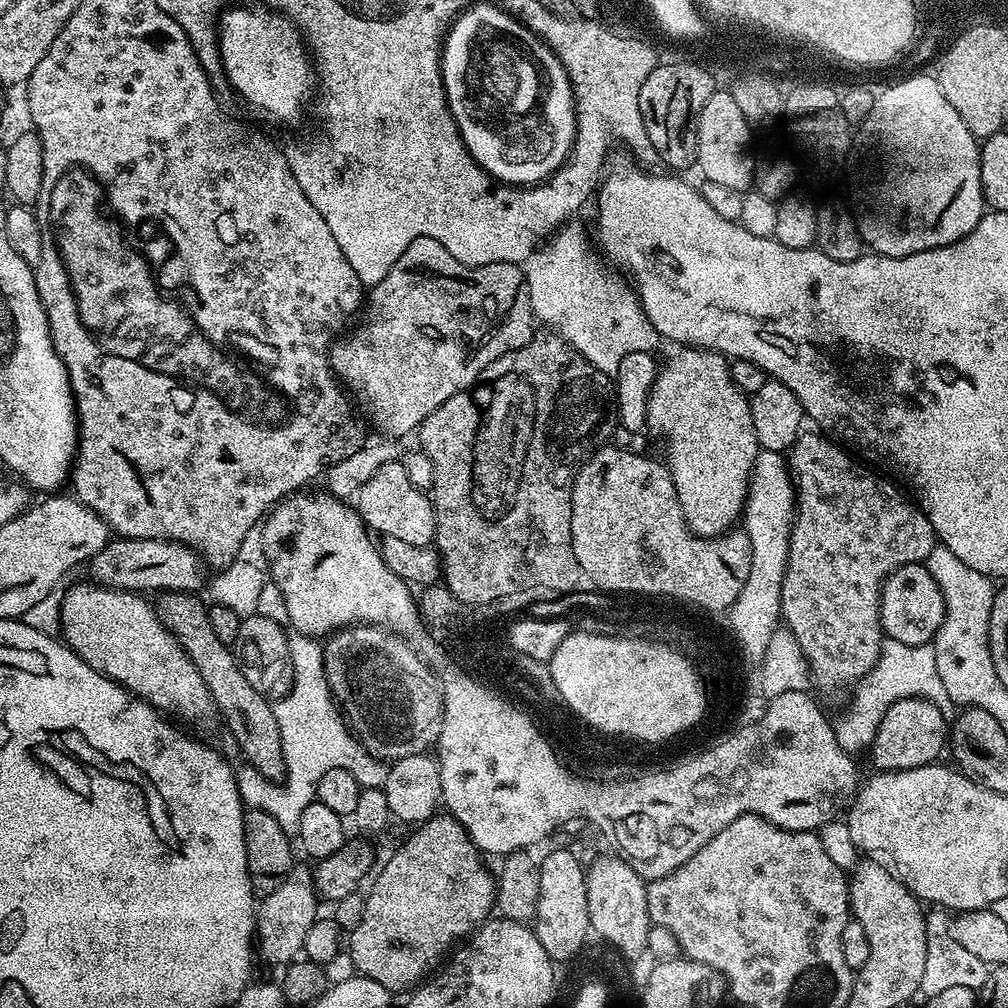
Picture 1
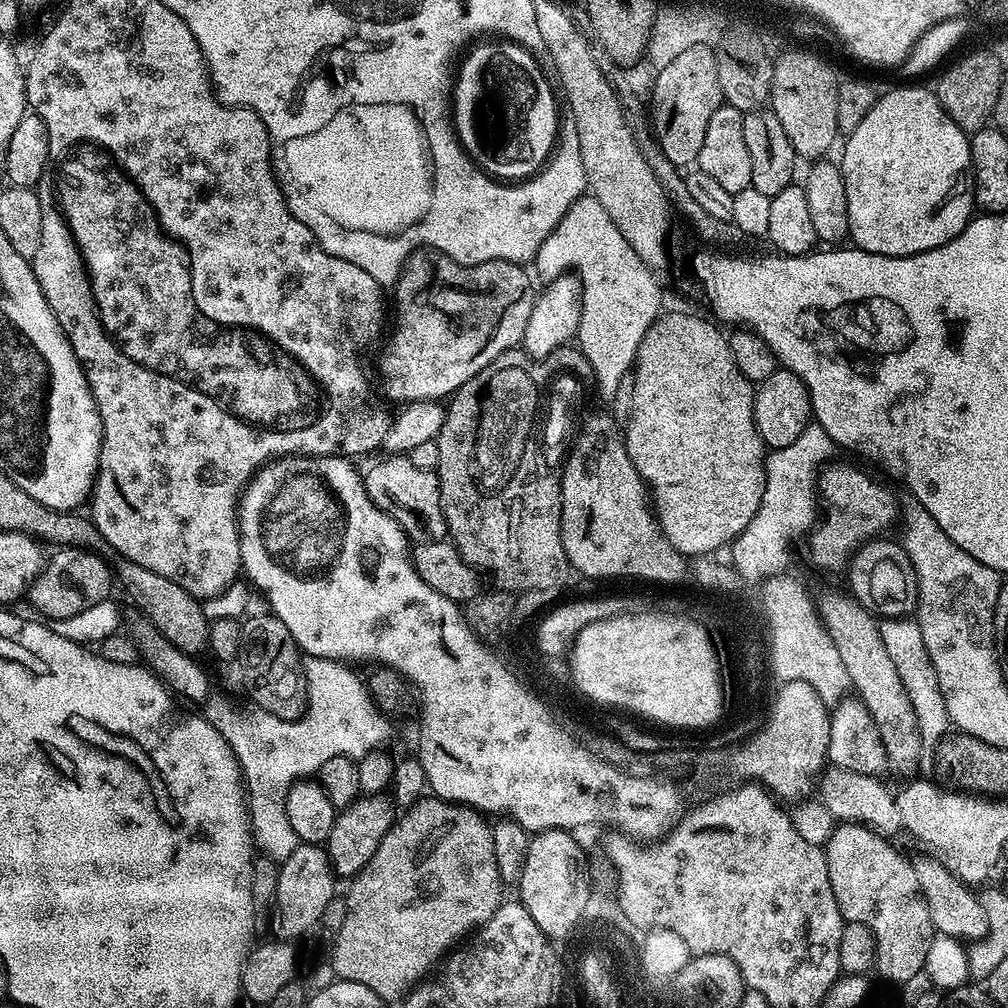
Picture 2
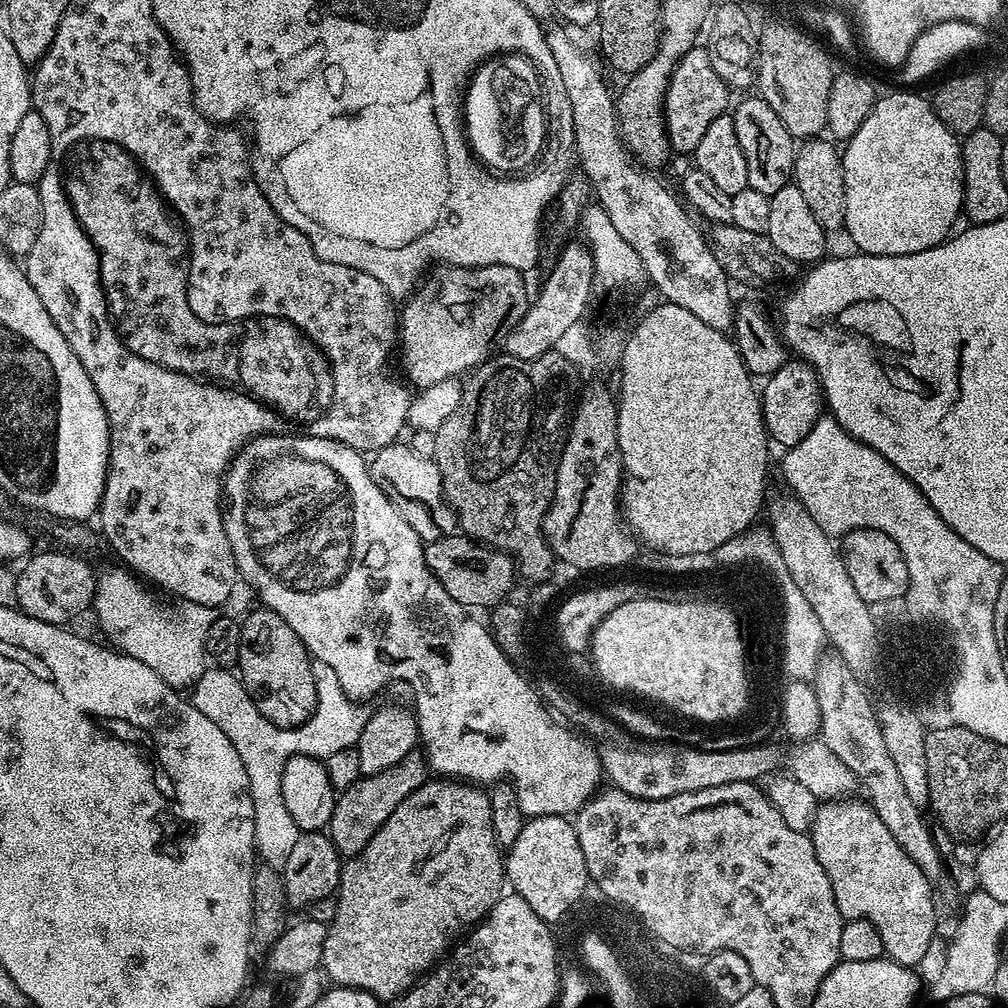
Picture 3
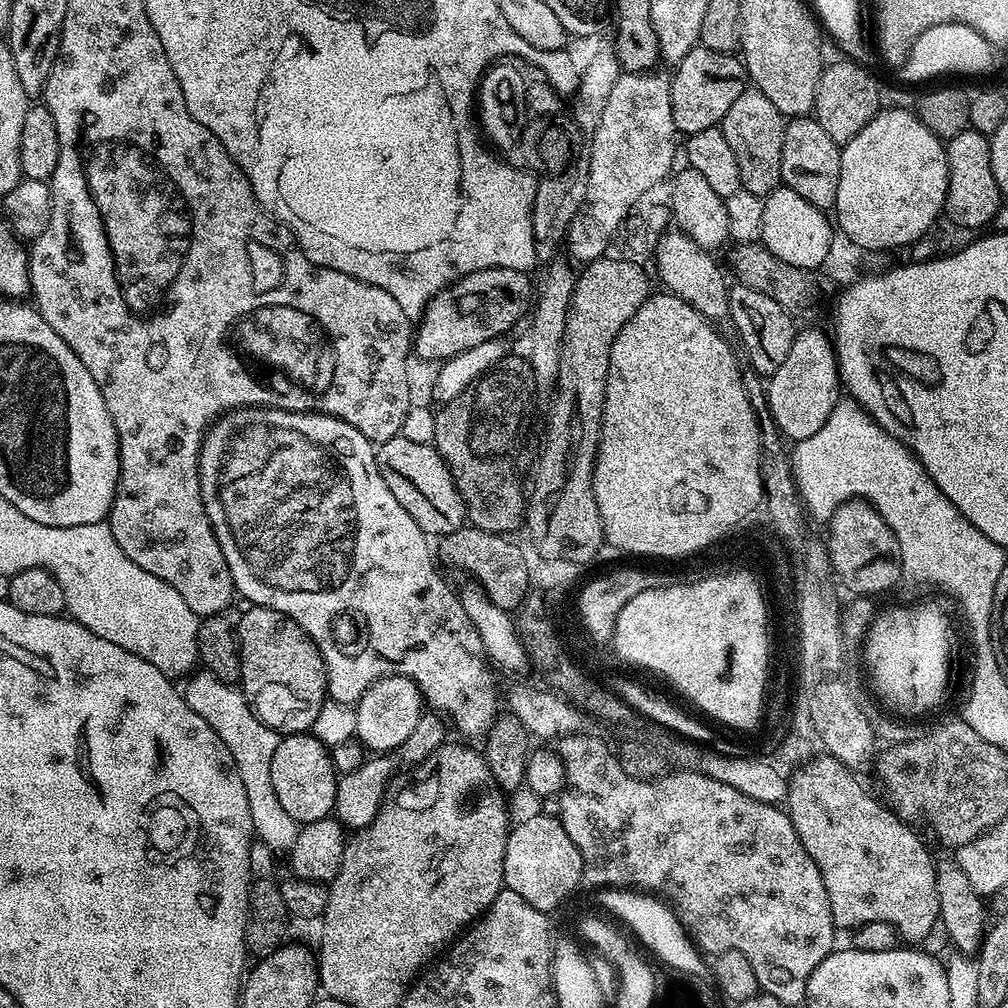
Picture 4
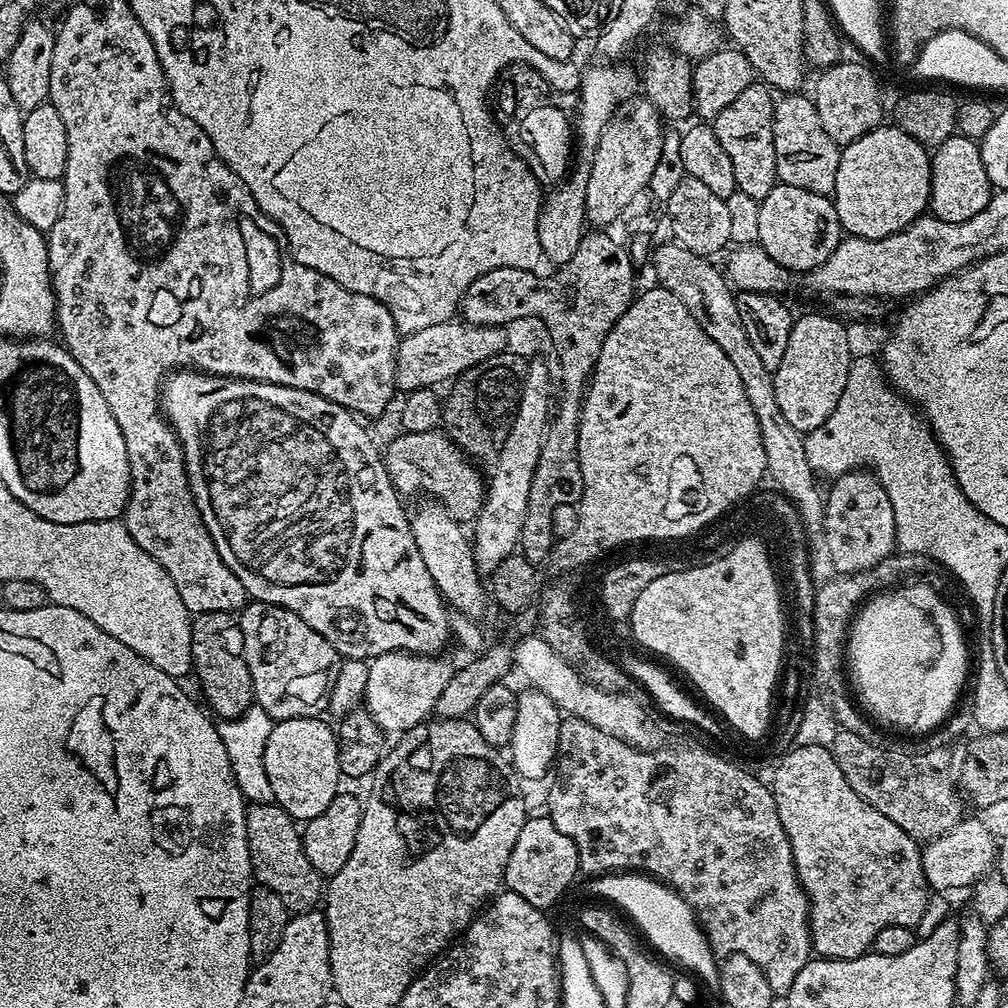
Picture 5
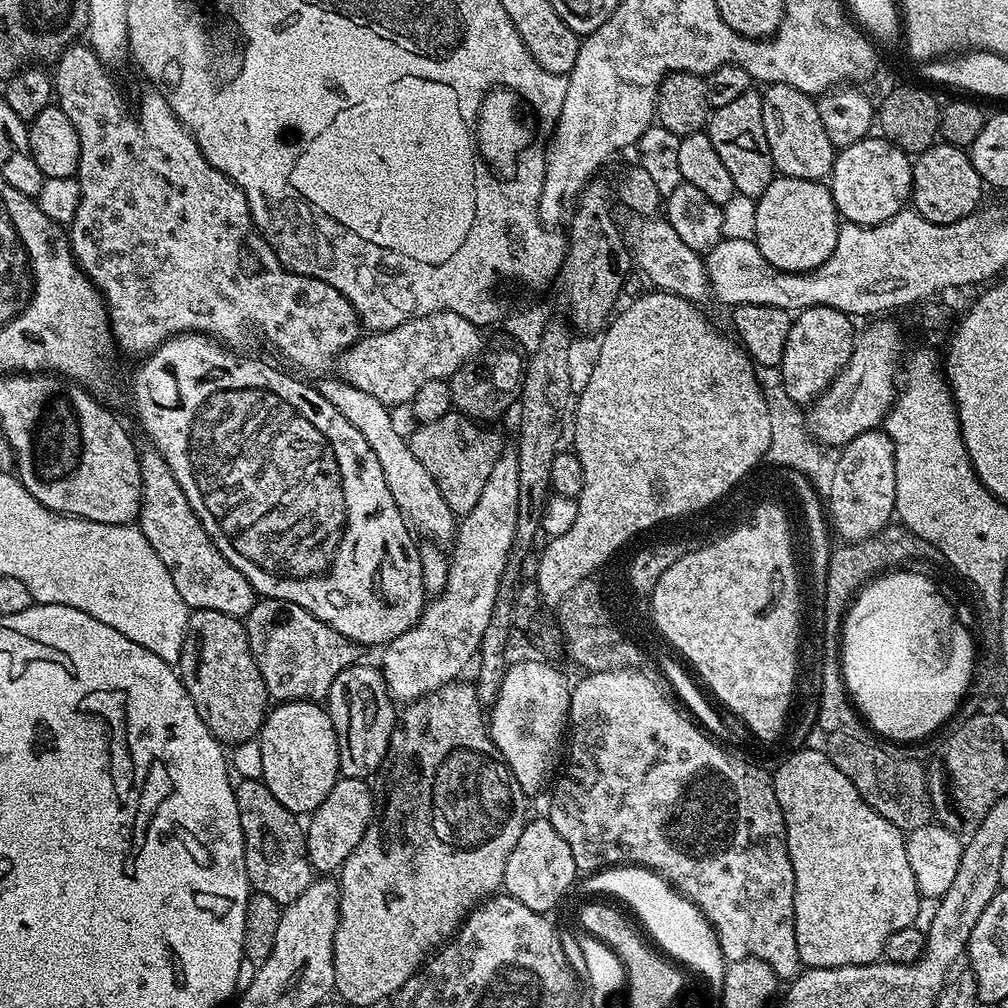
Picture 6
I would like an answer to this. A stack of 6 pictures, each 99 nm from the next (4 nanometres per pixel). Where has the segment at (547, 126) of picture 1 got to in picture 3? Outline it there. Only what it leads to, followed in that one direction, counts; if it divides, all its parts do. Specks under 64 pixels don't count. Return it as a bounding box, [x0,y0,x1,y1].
[464,54,546,174]

